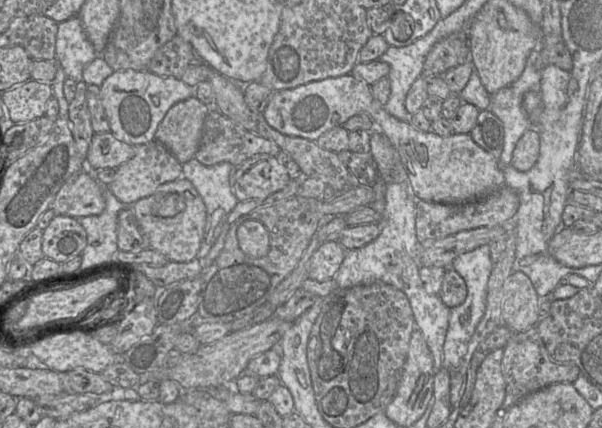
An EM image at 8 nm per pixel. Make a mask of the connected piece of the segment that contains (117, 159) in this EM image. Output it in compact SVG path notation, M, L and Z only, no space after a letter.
M109 131L95 133L87 155L87 166L92 169L116 169L134 155L134 146L114 137Z

